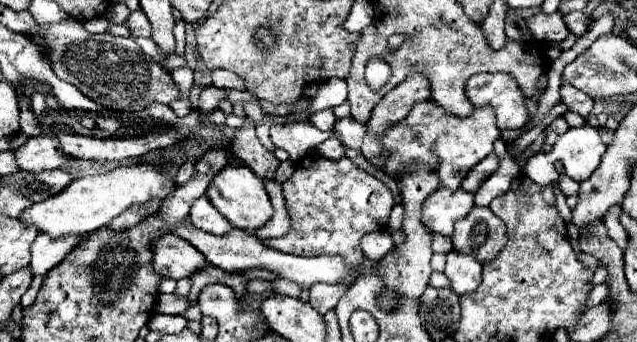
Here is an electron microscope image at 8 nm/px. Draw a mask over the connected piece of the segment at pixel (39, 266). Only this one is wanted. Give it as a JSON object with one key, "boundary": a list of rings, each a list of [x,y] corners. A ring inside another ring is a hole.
{"boundary":[[[40,233],[36,241],[32,243],[32,273],[34,275],[46,275],[52,267],[56,267],[74,247],[78,247],[88,235],[78,237],[64,237],[64,239],[52,239],[46,233]]]}

